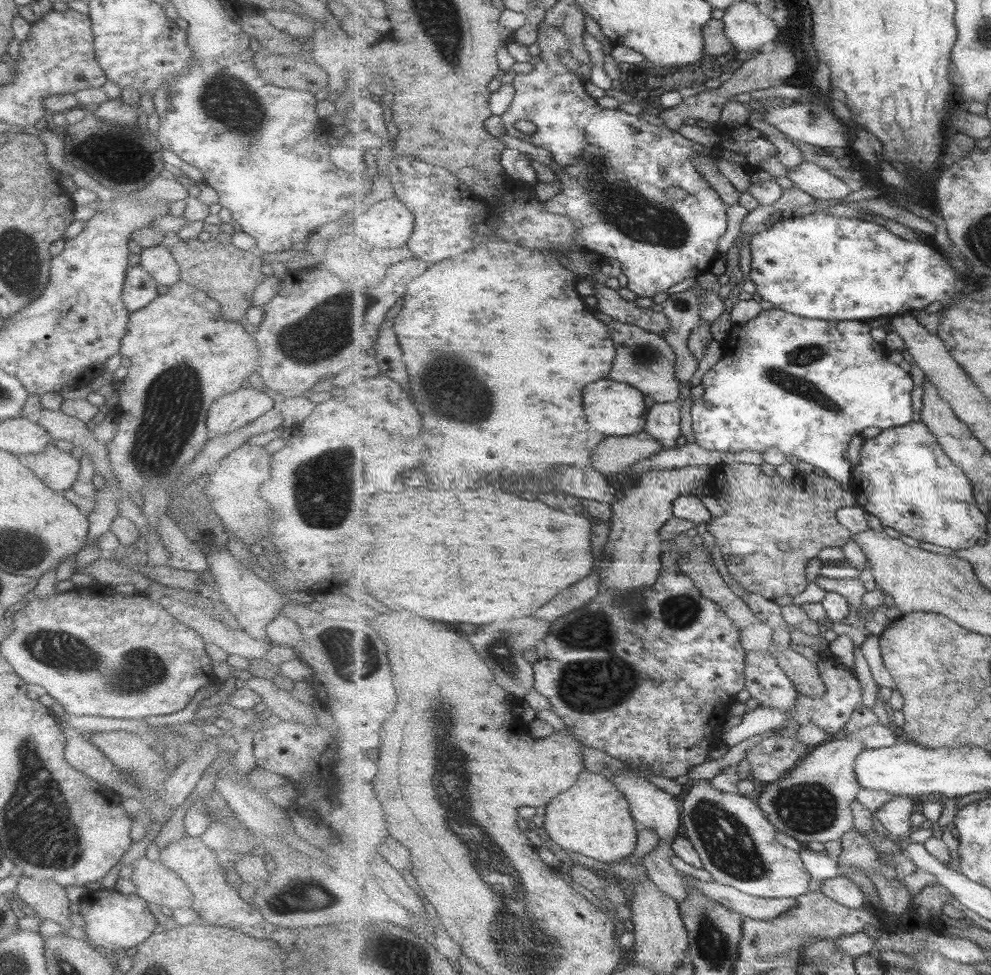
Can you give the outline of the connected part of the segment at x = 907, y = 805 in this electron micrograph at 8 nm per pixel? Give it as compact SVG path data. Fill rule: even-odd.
M896 795L894 800L890 800L875 815L891 834L898 836L898 838L904 838L902 843L907 845L912 828L914 828L912 826L912 814L914 813L914 798Z

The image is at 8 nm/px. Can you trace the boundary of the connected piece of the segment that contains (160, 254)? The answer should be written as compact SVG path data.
M169 241L142 249L139 264L158 285L171 287L181 280L181 270L170 252Z

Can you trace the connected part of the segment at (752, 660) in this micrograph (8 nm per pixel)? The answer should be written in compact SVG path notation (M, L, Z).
M748 651L747 690L761 704L788 714L794 710L799 688L772 654L774 651Z

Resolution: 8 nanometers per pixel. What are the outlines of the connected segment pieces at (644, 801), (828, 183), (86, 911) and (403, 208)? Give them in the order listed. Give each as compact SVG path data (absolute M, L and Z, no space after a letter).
M636 771L623 772L622 775L617 775L612 778L612 780L618 785L618 789L620 789L622 793L626 793L626 797L628 797L628 801L630 801L630 808L632 808L634 818L638 824L640 824L641 827L656 830L661 840L666 840L668 844L673 845L674 842L676 842L676 838L680 836L683 816L682 803L678 801L676 795L658 788L656 784L636 774Z
M806 160L796 170L790 168L788 176L794 180L796 186L822 200L844 200L857 187L810 160Z
M110 889L87 890L80 899L80 914L84 918L86 942L98 946L97 950L118 951L144 942L157 926L156 917L148 907L148 902L136 893L124 894Z
M398 197L398 200L390 200L390 204L378 204L378 208L374 208L366 236L370 236L374 244L382 244L382 240L386 240L386 244L394 248L408 245L416 227L416 214Z

